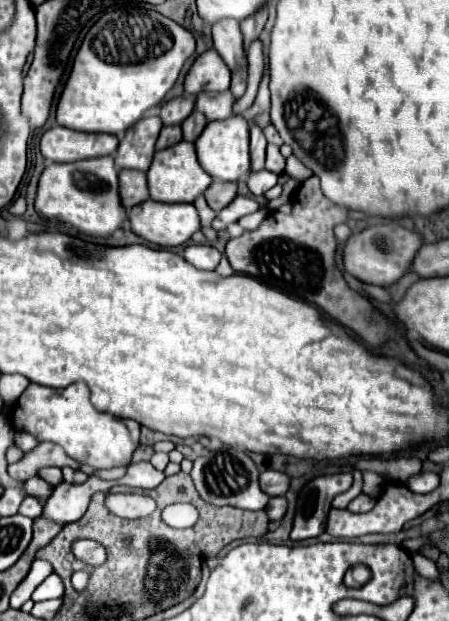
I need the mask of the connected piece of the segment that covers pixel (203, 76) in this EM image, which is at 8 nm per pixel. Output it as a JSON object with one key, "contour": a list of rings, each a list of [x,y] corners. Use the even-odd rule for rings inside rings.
{"contour":[[[215,49],[199,55],[185,77],[185,93],[203,93],[203,91],[227,91],[231,83],[231,71],[219,57]]]}

